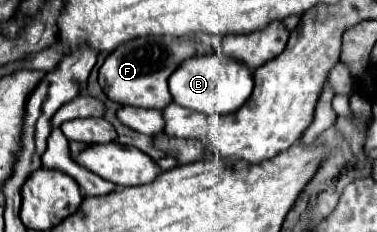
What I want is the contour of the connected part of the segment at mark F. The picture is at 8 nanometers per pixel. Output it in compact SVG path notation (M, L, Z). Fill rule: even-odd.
M197 33L197 37L193 35L185 35L185 37L171 37L171 35L147 35L147 37L137 37L133 41L127 41L123 45L119 45L101 65L99 69L99 85L103 87L103 91L107 93L107 97L111 101L117 101L121 105L133 105L133 107L147 107L147 109L163 109L171 103L171 93L167 87L167 81L171 77L171 73L181 65L181 61L189 59L189 57L199 57L199 55L207 55L213 53L215 45L213 45L213 35L207 33Z

